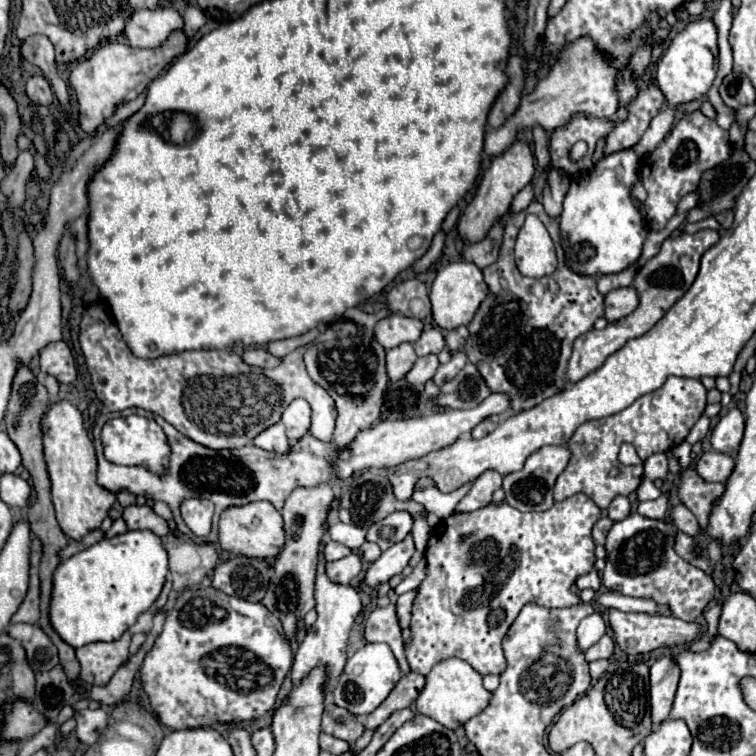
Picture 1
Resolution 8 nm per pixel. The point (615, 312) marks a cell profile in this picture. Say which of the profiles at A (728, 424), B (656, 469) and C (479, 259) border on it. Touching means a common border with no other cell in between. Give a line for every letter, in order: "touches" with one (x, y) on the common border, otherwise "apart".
A: apart
B: apart
C: apart

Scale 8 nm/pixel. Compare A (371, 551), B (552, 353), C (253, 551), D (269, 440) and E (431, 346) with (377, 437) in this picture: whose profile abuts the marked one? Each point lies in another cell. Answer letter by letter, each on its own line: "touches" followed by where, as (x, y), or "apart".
A: apart
B: touches (505, 395)
C: touches (242, 505)
D: touches (270, 451)
E: apart

